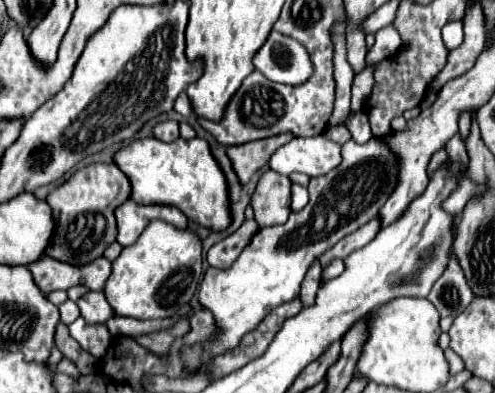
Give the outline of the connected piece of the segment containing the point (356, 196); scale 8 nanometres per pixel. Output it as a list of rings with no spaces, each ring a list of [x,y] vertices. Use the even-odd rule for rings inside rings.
[[[379,137],[363,145],[347,141],[341,147],[341,155],[343,161],[339,167],[311,179],[311,201],[305,209],[291,213],[283,225],[259,229],[229,269],[207,269],[199,289],[199,303],[215,315],[215,323],[223,333],[217,341],[185,351],[185,365],[189,371],[197,369],[205,359],[235,347],[241,335],[253,331],[271,309],[295,299],[313,261],[379,215],[379,209],[387,201],[387,189],[391,197],[397,187],[399,157]]]

